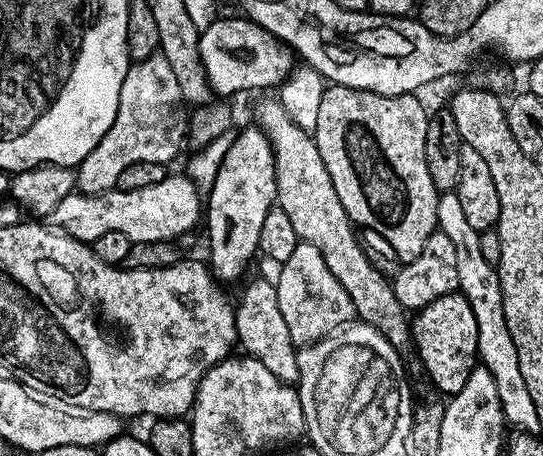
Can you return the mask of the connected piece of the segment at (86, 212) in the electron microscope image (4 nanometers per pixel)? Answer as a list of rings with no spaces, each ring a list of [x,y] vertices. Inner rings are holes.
[[[173,173],[164,178],[158,184],[150,184],[146,188],[137,190],[122,190],[113,188],[104,194],[82,194],[73,192],[54,208],[50,215],[53,227],[59,228],[63,233],[69,234],[71,238],[77,238],[79,242],[94,244],[98,236],[106,236],[106,232],[122,232],[131,242],[145,242],[146,240],[162,240],[170,242],[179,239],[179,234],[184,234],[196,221],[202,218],[202,194],[195,182],[183,173]]]

